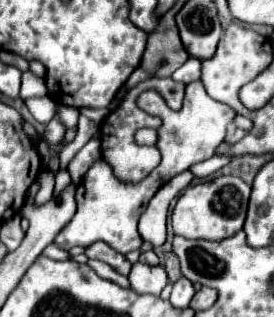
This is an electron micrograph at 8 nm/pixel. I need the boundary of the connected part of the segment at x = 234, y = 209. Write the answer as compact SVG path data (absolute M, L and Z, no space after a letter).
M216 176L212 180L190 184L178 198L172 210L172 228L174 234L184 238L202 238L202 240L224 240L238 232L246 218L250 198L250 186L238 176Z

